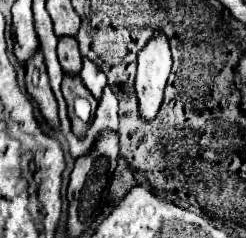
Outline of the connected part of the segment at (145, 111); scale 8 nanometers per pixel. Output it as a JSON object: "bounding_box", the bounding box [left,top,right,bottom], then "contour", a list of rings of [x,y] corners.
{"bounding_box":[136,30,172,120],"contour":[[[156,30],[148,44],[138,52],[136,96],[140,102],[140,116],[152,120],[162,104],[164,86],[172,68],[170,42],[162,30]]]}

